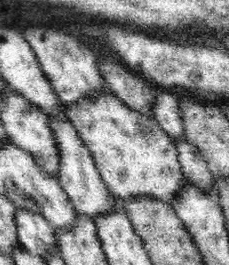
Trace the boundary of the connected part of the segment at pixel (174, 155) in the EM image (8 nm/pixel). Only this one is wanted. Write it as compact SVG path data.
M113 92L92 95L92 97L80 99L78 102L66 104L66 112L68 112L70 122L78 130L78 136L82 138L82 142L94 156L94 164L98 166L102 180L106 182L110 193L117 198L124 201L145 195L172 206L172 201L176 201L176 197L178 197L178 191L184 189L186 183L189 183L178 163L178 148L172 138L162 129L162 126L154 117L142 115L128 107Z

